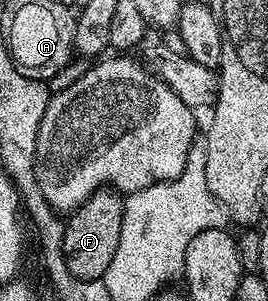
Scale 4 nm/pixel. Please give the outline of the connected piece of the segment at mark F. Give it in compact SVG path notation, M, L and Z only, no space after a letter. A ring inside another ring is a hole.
M105 187L99 189L84 205L78 208L67 218L64 226L64 255L66 267L73 276L87 281L101 280L110 267L110 259L114 259L114 251L118 248L118 235L122 233L122 211L124 197Z

